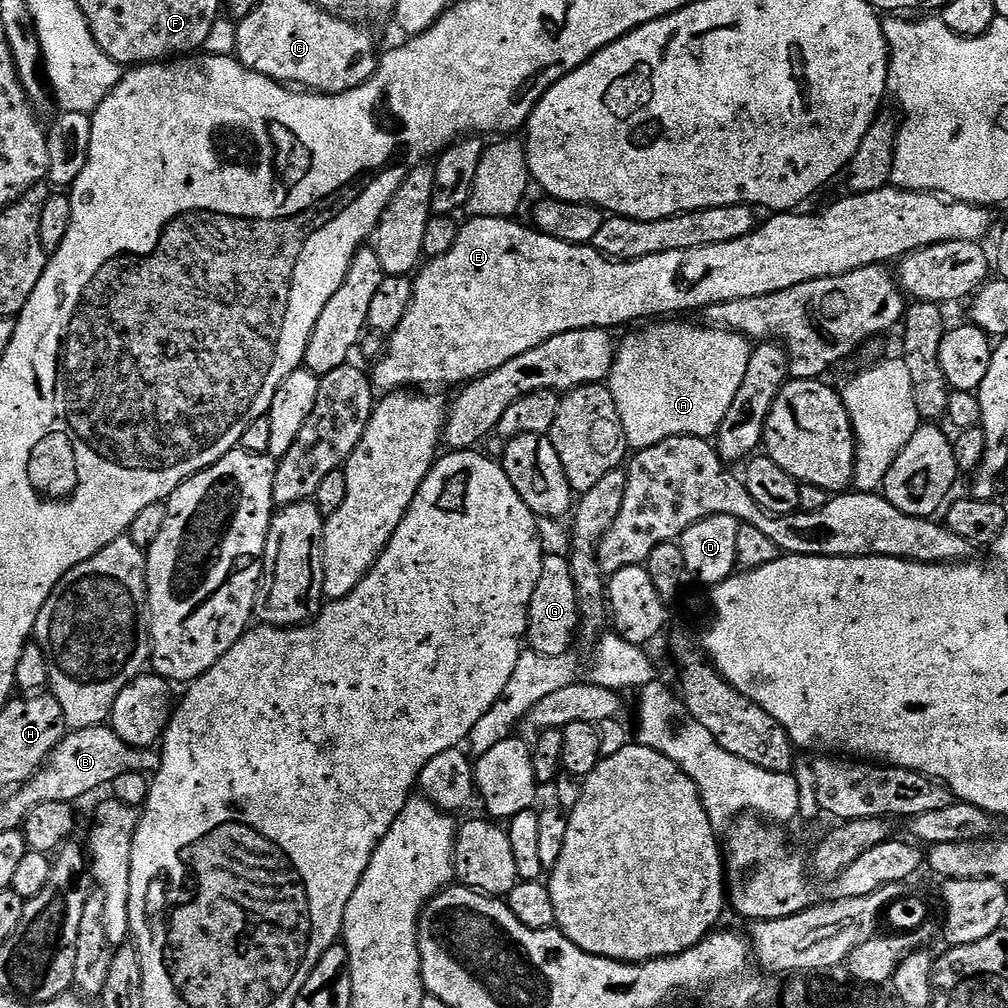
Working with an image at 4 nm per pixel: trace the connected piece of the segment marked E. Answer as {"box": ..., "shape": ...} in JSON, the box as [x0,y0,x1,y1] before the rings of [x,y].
{"box":[370,186,992,394],"shape":[[[889,186],[877,192],[861,192],[859,194],[848,194],[845,200],[840,200],[837,204],[829,206],[825,212],[818,216],[796,216],[800,214],[772,214],[769,220],[761,223],[746,238],[738,238],[734,242],[722,242],[718,246],[702,246],[694,250],[670,250],[666,254],[650,254],[646,258],[621,262],[603,256],[597,248],[586,244],[571,244],[570,242],[558,242],[558,238],[550,238],[546,234],[537,232],[535,227],[527,223],[515,224],[515,219],[503,216],[502,218],[490,218],[489,216],[472,216],[468,221],[460,224],[458,238],[454,238],[454,246],[445,256],[432,258],[427,261],[415,273],[412,301],[409,309],[406,310],[398,328],[387,337],[386,347],[382,355],[375,361],[376,369],[371,369],[370,379],[373,389],[380,394],[391,394],[401,390],[440,390],[447,384],[463,386],[480,376],[485,376],[487,372],[498,370],[506,362],[518,358],[518,354],[526,354],[526,350],[534,350],[534,346],[542,346],[550,338],[558,334],[566,334],[570,330],[582,330],[583,328],[606,328],[616,330],[619,324],[632,324],[635,320],[652,322],[657,318],[672,318],[675,312],[696,312],[699,313],[705,308],[714,306],[718,302],[734,302],[738,298],[754,298],[755,296],[765,296],[774,294],[782,290],[790,290],[802,282],[810,282],[818,278],[830,278],[831,276],[841,276],[847,272],[853,272],[859,268],[865,268],[871,264],[887,265],[888,260],[899,261],[910,252],[917,252],[920,248],[925,248],[931,244],[941,244],[942,242],[980,242],[984,235],[992,228],[992,216],[987,207],[978,204],[964,204],[961,200],[951,198],[941,198],[939,195],[930,192],[910,192],[903,188]]]}

